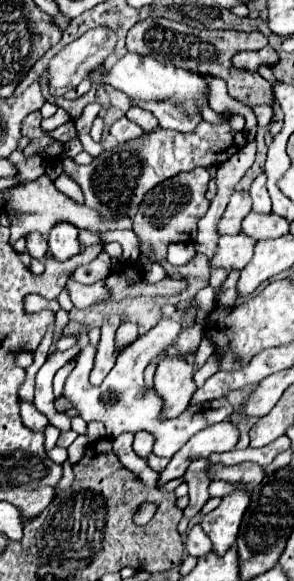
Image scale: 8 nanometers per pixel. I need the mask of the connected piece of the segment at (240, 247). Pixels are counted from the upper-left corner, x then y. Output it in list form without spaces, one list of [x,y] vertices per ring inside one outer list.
[[[244,233],[224,235],[218,239],[218,251],[212,259],[212,265],[224,269],[244,269],[246,263],[252,259],[252,249],[256,241],[252,237],[244,237]]]

